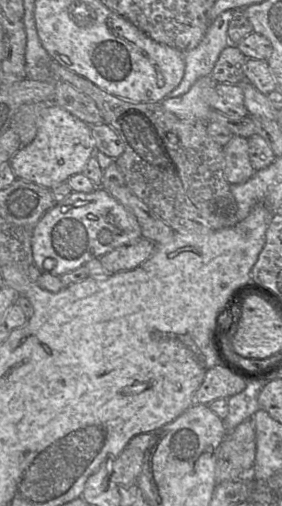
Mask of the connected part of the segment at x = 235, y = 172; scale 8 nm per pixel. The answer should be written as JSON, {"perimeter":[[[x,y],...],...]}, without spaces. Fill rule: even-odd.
{"perimeter":[[[234,136],[224,146],[224,176],[231,184],[239,184],[250,179],[255,170],[249,158],[248,138]]]}

